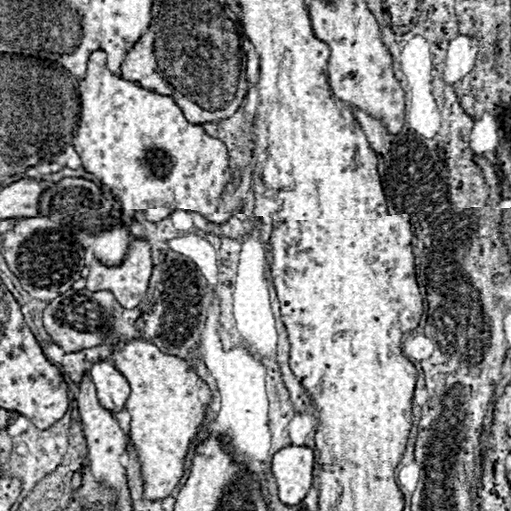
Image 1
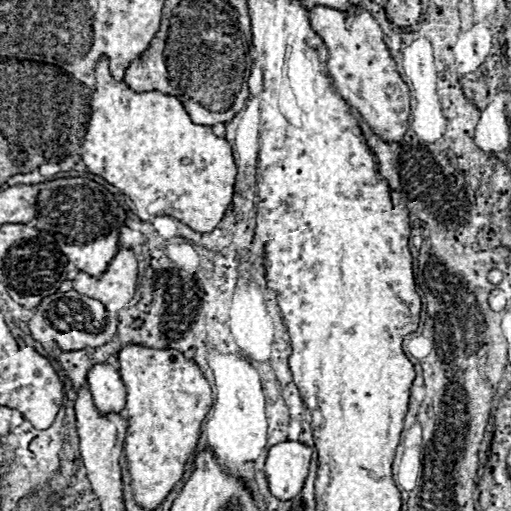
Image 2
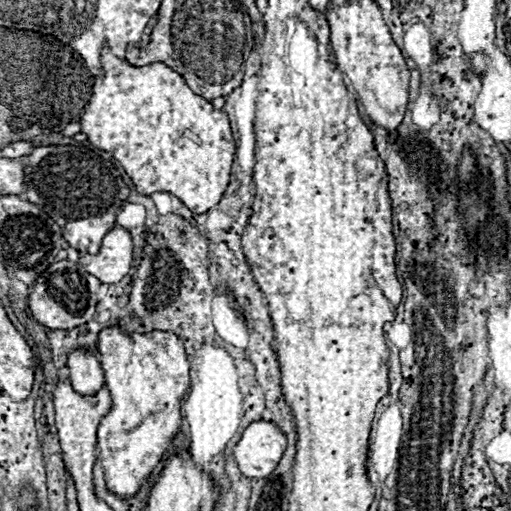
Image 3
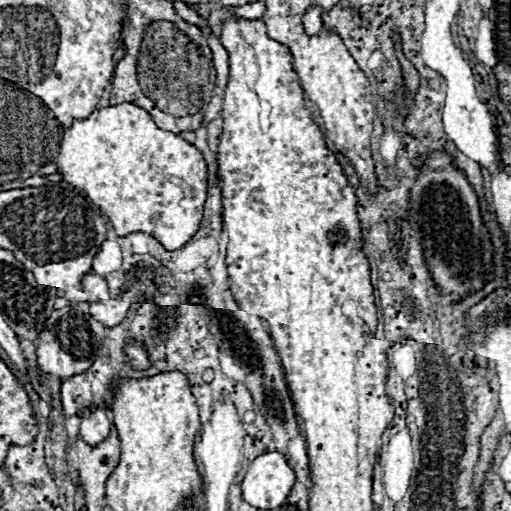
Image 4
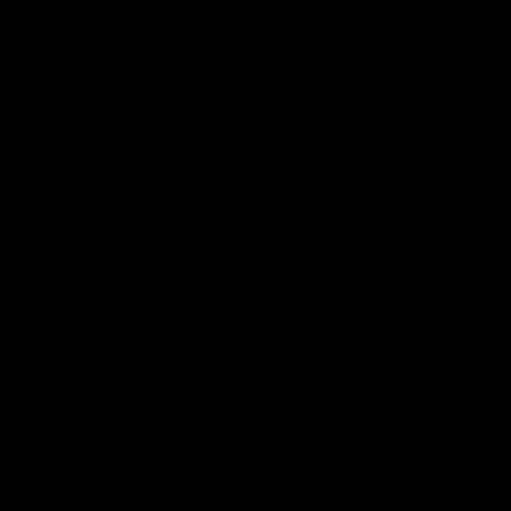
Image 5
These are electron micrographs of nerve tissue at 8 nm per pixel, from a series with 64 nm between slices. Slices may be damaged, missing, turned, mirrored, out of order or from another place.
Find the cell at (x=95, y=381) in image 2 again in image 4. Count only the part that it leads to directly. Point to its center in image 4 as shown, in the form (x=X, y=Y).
(x=95, y=427)

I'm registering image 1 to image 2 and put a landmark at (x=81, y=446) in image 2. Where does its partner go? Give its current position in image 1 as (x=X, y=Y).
(x=84, y=448)

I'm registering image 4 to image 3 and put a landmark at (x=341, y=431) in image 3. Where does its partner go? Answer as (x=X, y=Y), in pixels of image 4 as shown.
(x=350, y=459)

